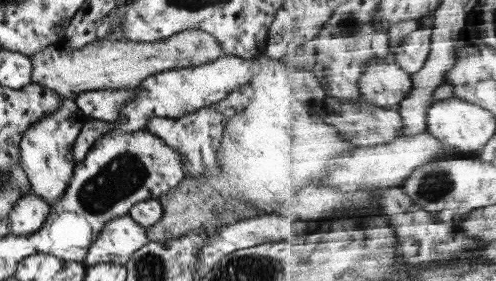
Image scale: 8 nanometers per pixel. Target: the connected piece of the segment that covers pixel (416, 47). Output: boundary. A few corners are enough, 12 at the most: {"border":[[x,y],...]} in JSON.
{"border":[[419,27],[391,49],[409,74],[426,65],[433,28]]}

